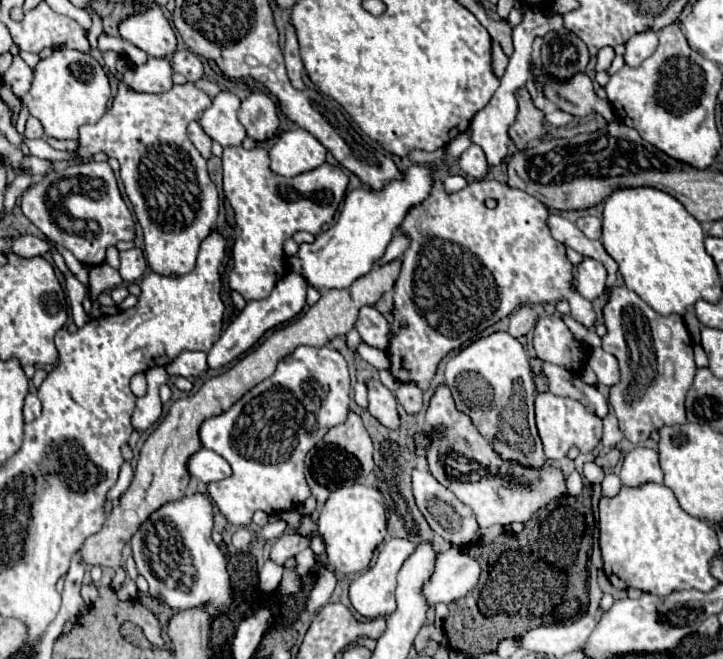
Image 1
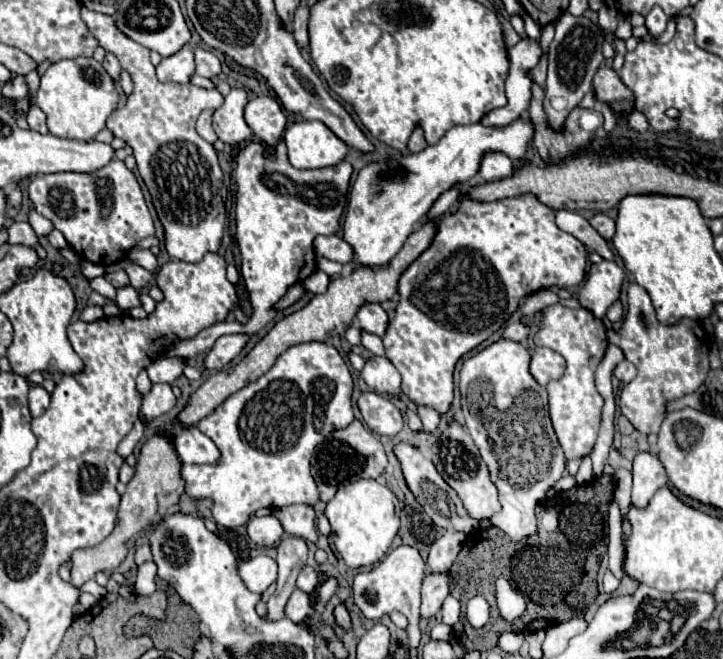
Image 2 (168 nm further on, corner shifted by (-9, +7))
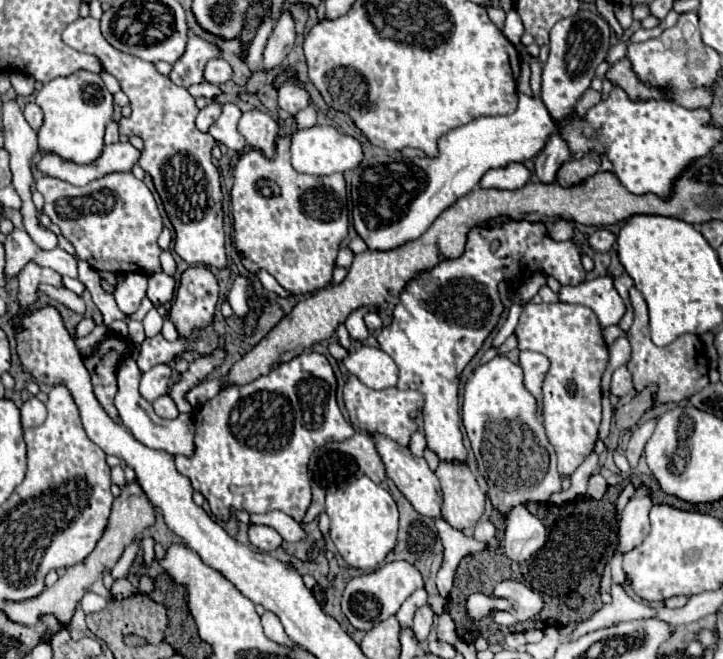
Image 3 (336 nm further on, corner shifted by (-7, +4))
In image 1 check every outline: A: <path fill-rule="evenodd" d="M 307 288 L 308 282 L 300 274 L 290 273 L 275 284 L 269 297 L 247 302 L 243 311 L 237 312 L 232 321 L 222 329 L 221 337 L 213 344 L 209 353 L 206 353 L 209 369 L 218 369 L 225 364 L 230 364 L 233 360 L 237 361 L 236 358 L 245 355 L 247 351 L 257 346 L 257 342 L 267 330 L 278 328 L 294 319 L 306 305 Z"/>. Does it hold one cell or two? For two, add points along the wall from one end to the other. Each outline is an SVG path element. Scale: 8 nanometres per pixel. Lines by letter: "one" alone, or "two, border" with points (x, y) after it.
A: one

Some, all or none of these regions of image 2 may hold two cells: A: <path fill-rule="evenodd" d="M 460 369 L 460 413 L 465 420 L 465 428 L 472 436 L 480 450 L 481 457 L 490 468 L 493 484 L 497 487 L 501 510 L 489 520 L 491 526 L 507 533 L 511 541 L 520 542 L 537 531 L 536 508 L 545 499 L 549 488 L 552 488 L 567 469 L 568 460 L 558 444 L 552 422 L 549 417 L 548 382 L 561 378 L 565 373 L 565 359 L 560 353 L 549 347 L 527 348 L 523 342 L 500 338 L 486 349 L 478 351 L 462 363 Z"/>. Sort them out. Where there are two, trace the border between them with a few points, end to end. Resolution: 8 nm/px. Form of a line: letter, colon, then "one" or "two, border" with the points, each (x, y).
A: two, border (532, 349), (529, 360), (529, 372), (542, 385), (546, 386)

